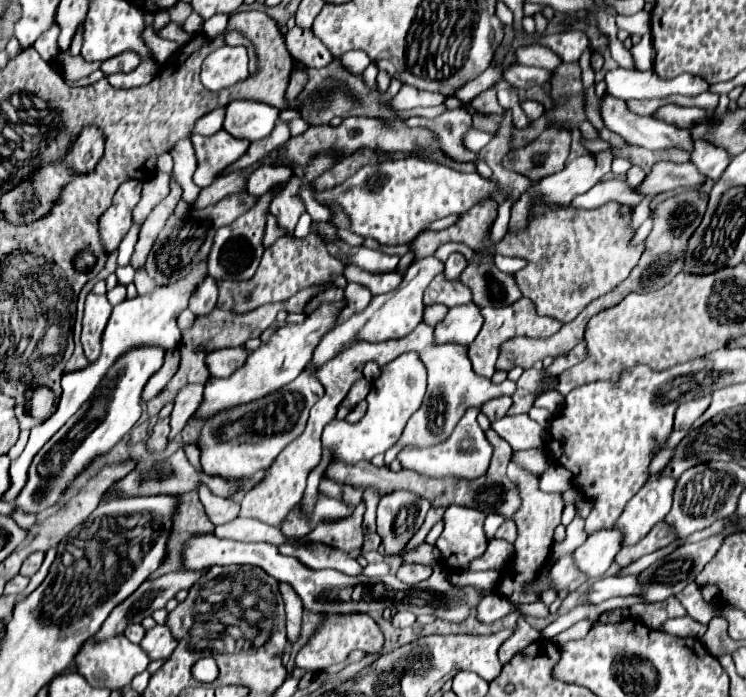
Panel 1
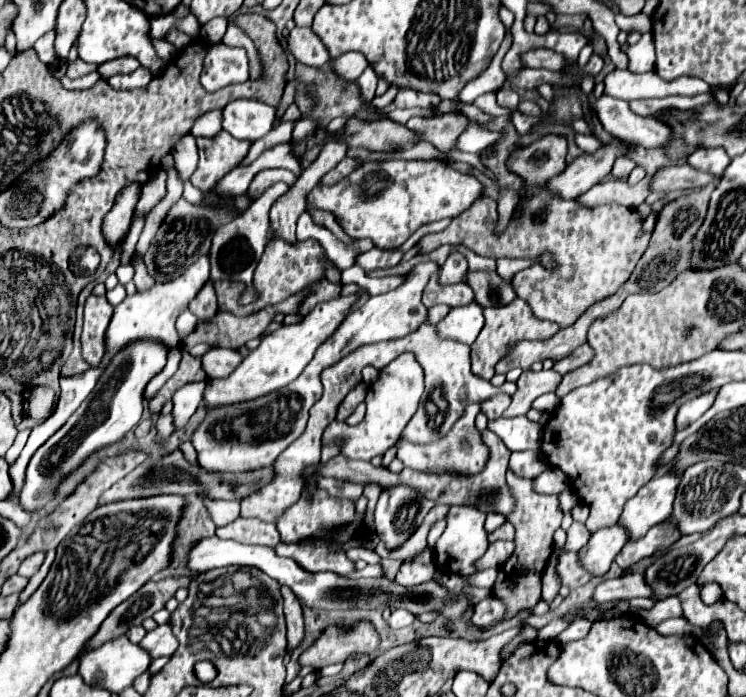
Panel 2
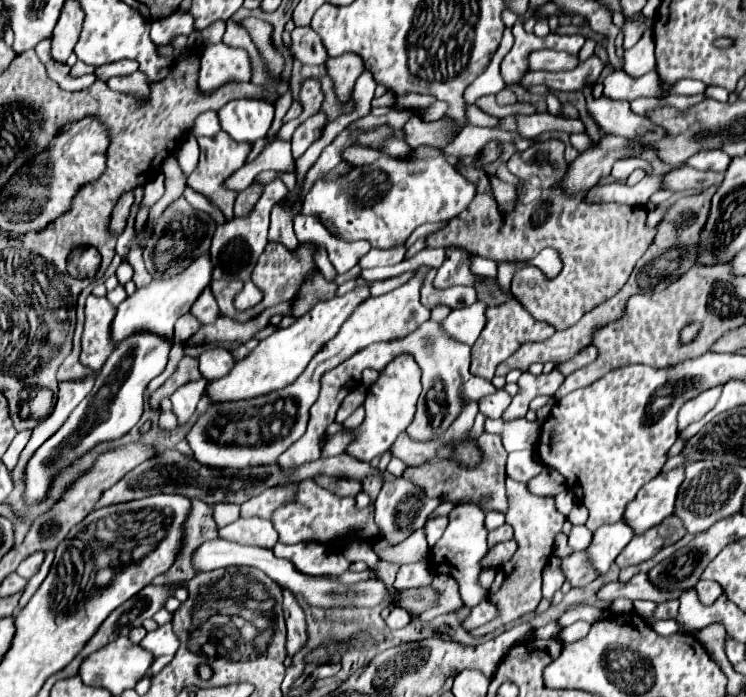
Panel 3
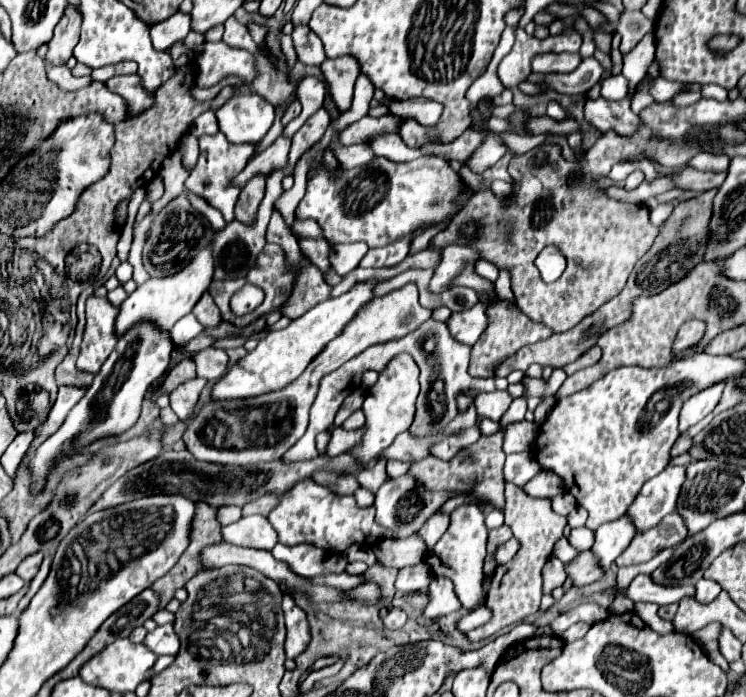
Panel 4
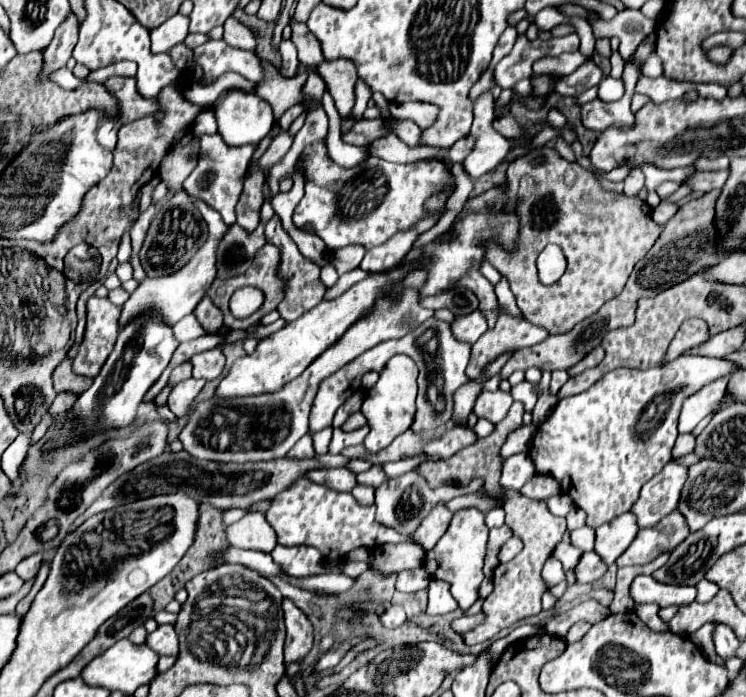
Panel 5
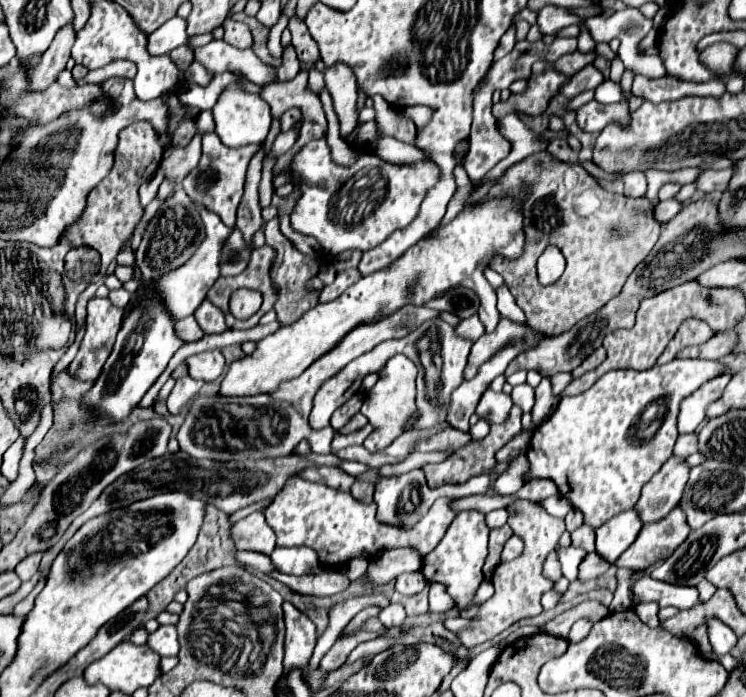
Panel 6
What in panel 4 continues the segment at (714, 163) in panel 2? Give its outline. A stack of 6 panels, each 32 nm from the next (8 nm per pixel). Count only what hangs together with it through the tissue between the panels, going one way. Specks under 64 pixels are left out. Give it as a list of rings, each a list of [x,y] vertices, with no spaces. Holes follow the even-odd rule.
[[[702,152],[698,156],[694,156],[688,164],[692,168],[698,168],[698,170],[716,170],[716,172],[726,172],[728,168],[728,162],[730,158],[724,156],[724,154],[708,154],[708,152]]]

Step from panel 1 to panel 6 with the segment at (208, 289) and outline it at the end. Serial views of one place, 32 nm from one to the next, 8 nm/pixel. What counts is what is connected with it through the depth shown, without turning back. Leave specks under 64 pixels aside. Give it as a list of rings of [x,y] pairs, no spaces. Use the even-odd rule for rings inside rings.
[[[204,300],[198,310],[194,312],[200,328],[204,330],[204,334],[220,334],[226,330],[226,324],[224,324],[224,316],[222,316],[222,310],[216,308],[214,304],[210,304],[210,300]]]

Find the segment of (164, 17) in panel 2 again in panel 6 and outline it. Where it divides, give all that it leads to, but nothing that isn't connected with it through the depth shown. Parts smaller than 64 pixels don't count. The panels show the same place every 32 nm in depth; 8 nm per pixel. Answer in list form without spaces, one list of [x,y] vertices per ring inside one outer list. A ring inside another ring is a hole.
[[[174,16],[168,22],[164,22],[156,32],[148,36],[148,52],[152,56],[168,54],[170,50],[186,44],[186,18]]]

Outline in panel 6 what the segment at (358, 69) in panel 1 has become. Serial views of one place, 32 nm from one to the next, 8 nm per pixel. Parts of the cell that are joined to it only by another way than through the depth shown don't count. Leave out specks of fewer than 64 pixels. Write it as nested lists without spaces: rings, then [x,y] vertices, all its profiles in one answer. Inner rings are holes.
[[[319,60],[315,66],[324,74],[326,88],[334,100],[334,110],[340,118],[340,134],[346,138],[354,130],[354,126],[358,124],[354,70],[348,64],[344,66],[342,62],[326,68],[323,61]]]

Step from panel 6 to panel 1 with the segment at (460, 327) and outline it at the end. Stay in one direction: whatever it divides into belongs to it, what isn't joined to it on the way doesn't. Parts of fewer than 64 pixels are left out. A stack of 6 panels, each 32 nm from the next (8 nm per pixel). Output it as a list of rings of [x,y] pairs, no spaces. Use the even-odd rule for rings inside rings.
[[[470,302],[464,306],[450,308],[446,318],[436,324],[434,336],[436,336],[436,342],[440,344],[460,342],[460,338],[468,338],[468,342],[472,342],[480,332],[480,326],[482,326],[480,308]]]

